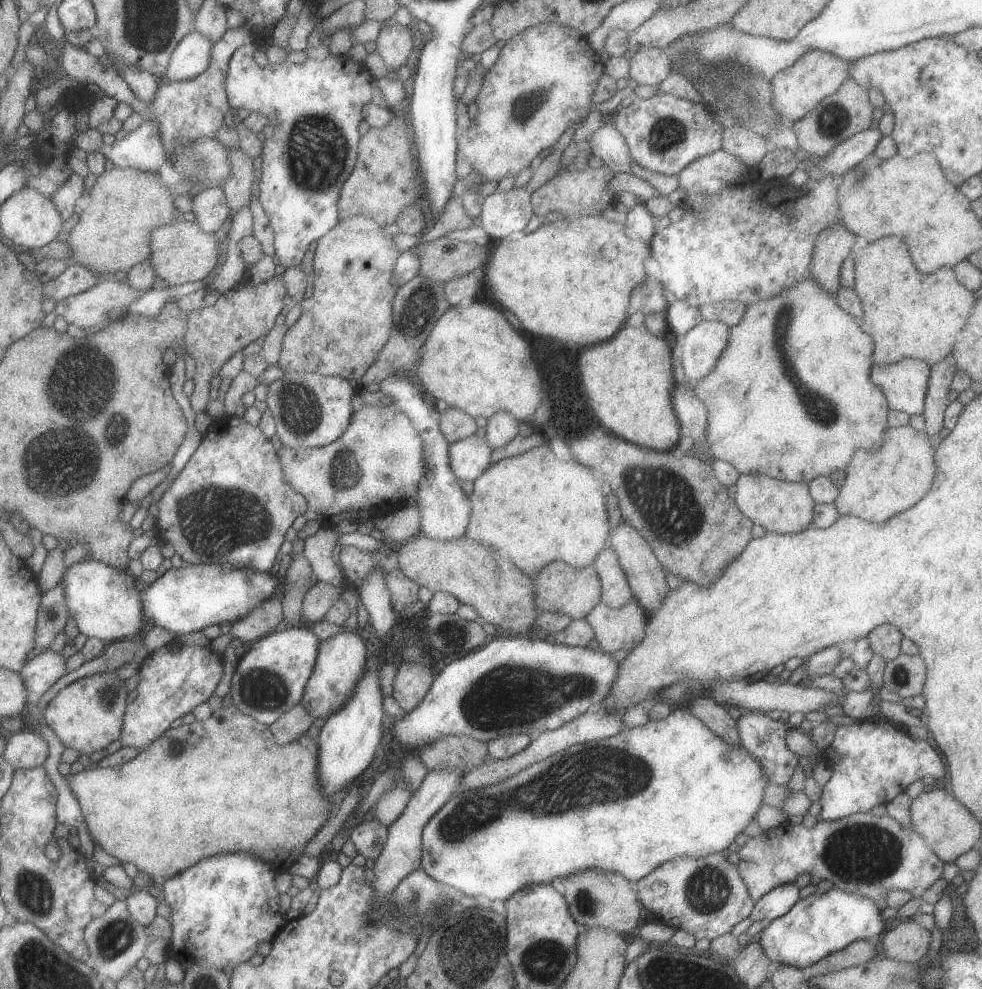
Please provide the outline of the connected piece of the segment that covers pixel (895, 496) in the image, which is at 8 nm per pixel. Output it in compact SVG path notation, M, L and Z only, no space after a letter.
M909 423L887 428L880 448L870 452L858 450L852 458L846 470L846 484L840 488L834 502L840 515L852 514L868 522L884 522L922 500L928 494L928 488L932 488L937 466L931 436L926 430L917 431Z

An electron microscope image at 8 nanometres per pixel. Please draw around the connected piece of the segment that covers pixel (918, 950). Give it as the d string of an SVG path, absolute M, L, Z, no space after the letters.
M904 920L884 936L882 948L889 959L916 963L926 956L930 935L931 932L916 921Z

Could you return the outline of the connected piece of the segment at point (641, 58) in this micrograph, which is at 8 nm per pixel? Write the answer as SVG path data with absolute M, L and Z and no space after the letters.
M658 47L642 48L629 61L629 77L638 85L658 86L672 71L667 50Z

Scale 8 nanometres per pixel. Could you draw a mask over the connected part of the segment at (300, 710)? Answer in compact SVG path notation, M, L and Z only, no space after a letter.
M302 702L294 710L287 712L271 726L280 745L287 745L306 735L314 726L314 716Z

